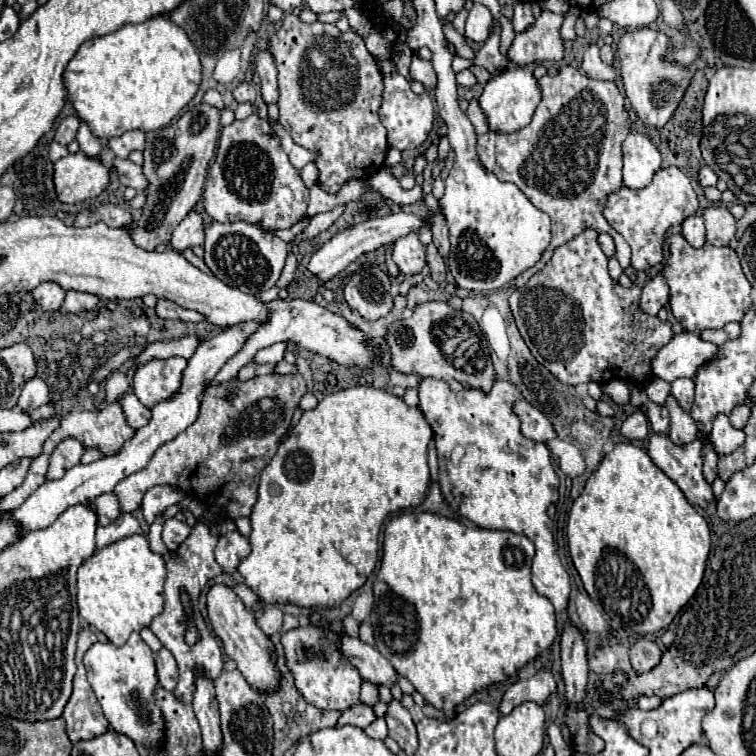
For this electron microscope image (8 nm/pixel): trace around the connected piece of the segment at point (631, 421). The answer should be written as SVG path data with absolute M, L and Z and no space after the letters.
M640 408L634 410L622 424L622 436L628 440L644 440L648 436L648 420Z

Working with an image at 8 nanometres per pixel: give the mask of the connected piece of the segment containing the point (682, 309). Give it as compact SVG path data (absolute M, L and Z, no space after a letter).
M682 234L668 238L670 256L664 262L662 276L670 288L670 308L674 318L688 332L706 328L722 328L728 322L742 320L744 312L752 306L750 282L746 280L736 252L728 246L712 246L706 242L702 248L690 246Z

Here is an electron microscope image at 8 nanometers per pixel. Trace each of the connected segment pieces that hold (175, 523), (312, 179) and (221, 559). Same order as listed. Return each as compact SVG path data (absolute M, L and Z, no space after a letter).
M170 518L164 522L162 540L170 552L174 552L180 546L180 542L184 542L184 538L188 538L188 534L190 534L190 526L186 522L180 522L176 518Z
M314 162L306 164L302 170L298 170L298 174L300 174L300 178L302 178L302 182L304 182L306 188L312 188L318 182L318 170L316 170Z
M234 530L234 532L220 536L214 554L216 554L216 562L222 566L222 570L228 574L234 574L238 570L240 562L250 554L250 546L248 546L248 540L238 530Z

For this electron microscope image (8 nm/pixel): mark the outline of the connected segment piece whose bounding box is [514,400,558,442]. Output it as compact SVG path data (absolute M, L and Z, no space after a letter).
M518 400L514 404L514 412L522 420L522 434L536 442L548 442L556 438L556 430L552 430L552 422L548 422L548 416L542 410L536 410L530 402Z

